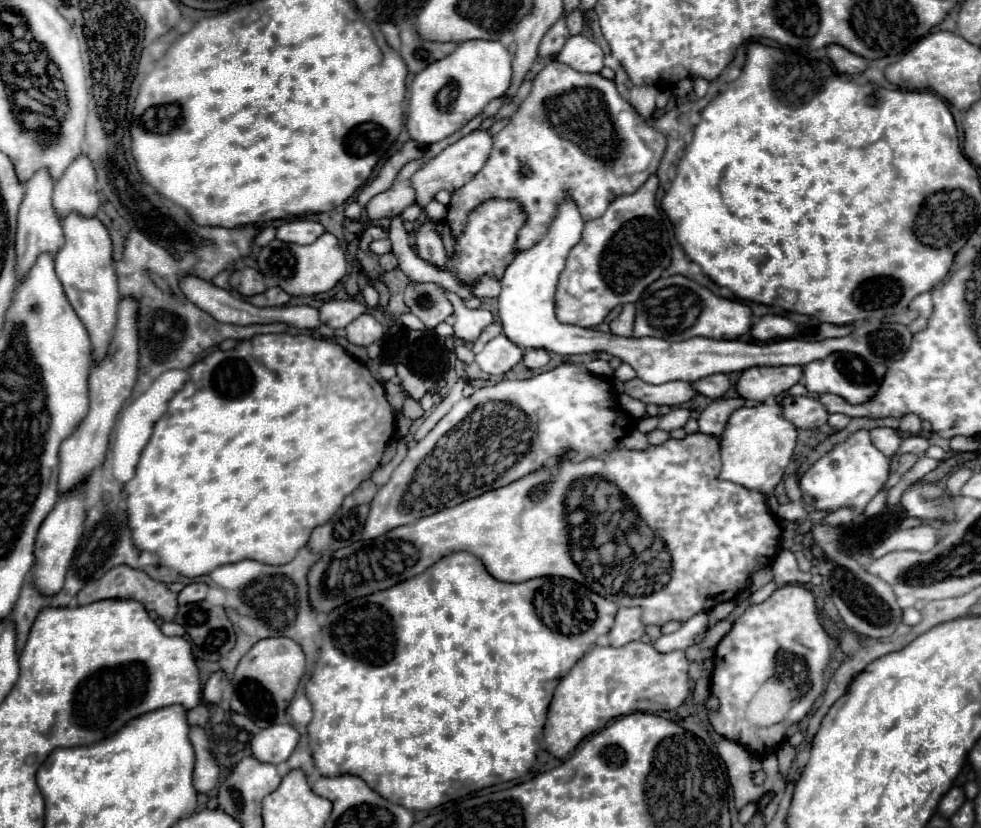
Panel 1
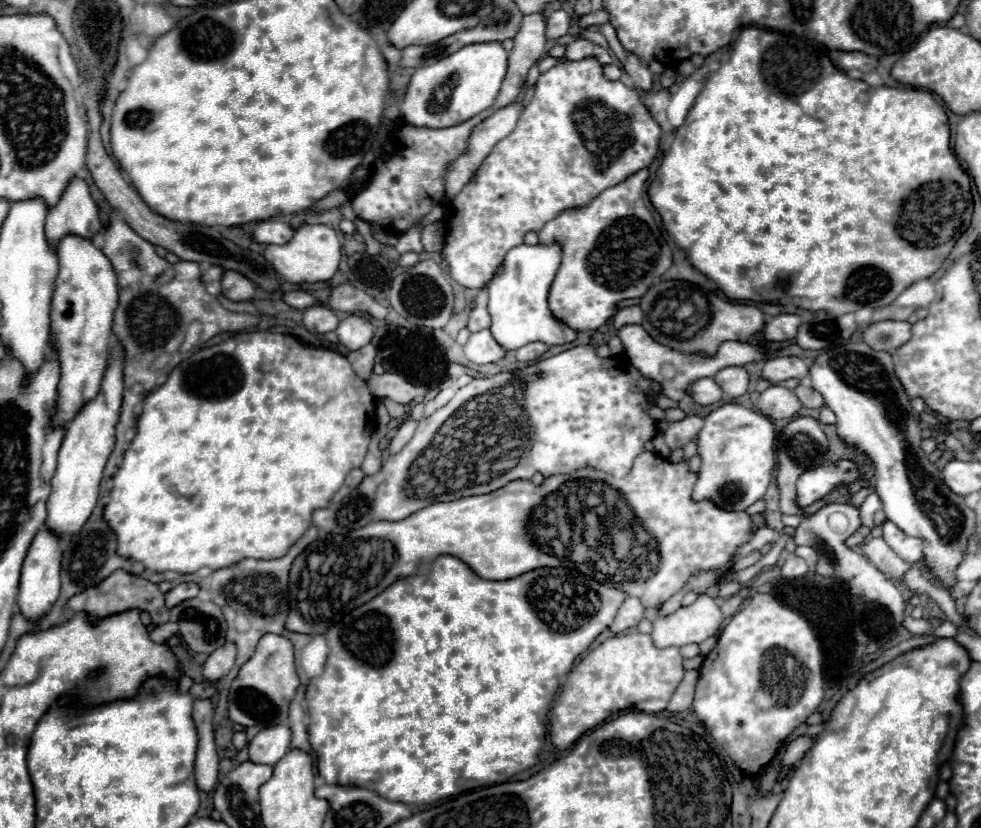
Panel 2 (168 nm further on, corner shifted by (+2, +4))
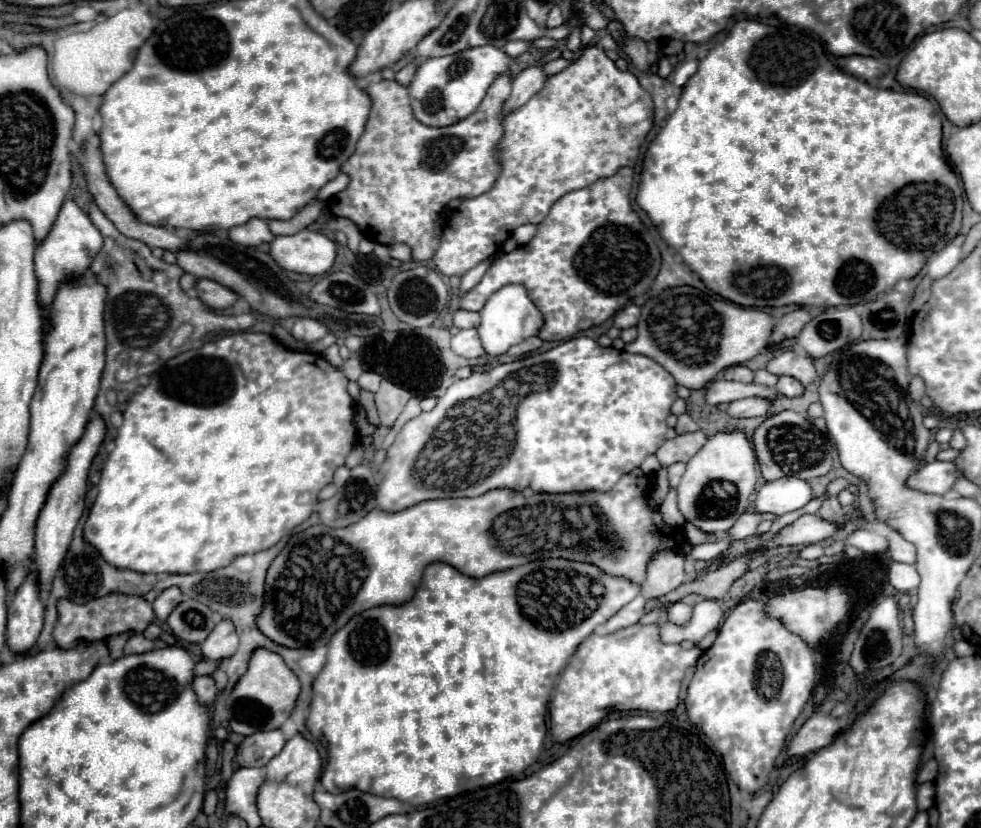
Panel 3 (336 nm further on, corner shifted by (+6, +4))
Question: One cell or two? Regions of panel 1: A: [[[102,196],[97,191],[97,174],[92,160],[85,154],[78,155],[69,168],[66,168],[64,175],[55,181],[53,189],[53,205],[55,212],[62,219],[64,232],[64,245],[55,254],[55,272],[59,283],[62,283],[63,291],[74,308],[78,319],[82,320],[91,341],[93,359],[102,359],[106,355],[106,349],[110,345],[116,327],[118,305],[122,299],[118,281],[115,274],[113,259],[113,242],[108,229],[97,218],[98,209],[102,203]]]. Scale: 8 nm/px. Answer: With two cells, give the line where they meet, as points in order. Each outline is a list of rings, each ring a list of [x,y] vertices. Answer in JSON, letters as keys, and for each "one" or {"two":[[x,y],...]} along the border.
{"A":{"two":[[96,215],[83,215],[77,211],[70,211],[62,219]]}}

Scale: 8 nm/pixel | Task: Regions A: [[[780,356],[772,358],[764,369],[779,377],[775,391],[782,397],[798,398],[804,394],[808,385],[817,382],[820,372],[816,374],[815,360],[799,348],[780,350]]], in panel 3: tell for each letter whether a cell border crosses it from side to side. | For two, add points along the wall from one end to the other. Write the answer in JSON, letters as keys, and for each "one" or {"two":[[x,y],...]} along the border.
{"A":{"two":[[779,377],[785,374],[791,375],[804,387]]}}

